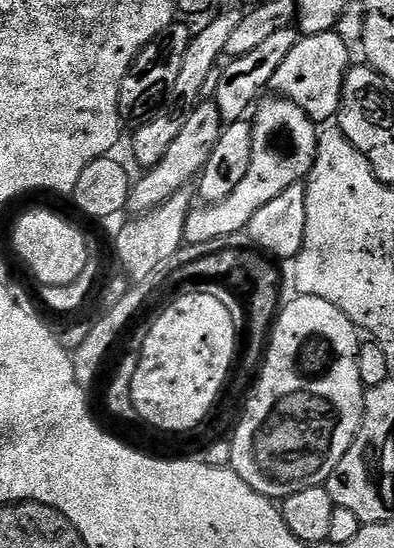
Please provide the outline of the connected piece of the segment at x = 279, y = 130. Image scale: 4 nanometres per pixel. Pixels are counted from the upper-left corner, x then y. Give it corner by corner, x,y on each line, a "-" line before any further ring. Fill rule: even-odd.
264,97
253,110
253,160
249,160
245,180
241,180
241,184
237,184
237,188
225,200
204,205
204,210
192,209
185,220
183,240
186,245
196,246
212,242
215,238
244,233
249,220
253,220
256,212
265,208
273,196
281,196
285,188
300,185
310,175
319,147
319,130
315,119
288,98
270,97

